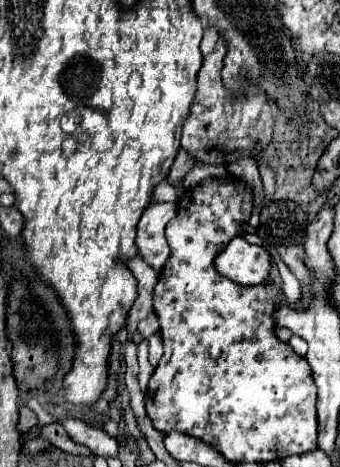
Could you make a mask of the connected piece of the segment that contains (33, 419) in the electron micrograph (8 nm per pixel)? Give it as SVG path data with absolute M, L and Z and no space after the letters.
M21 408L21 420L19 420L19 432L31 430L33 426L37 426L37 416L33 410L29 408Z

